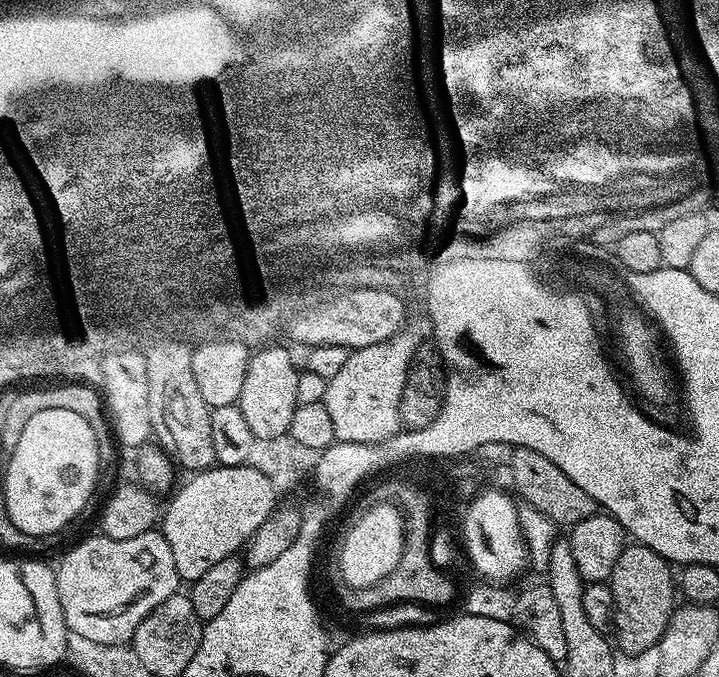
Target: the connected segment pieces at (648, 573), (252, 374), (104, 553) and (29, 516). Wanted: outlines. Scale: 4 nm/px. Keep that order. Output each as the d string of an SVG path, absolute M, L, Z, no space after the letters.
M629 543L622 550L618 562L614 562L610 587L614 596L612 628L614 633L616 632L615 647L621 653L632 656L639 656L641 652L655 649L678 600L673 565L646 545Z
M264 346L251 353L246 378L242 382L242 394L238 401L242 415L245 416L247 424L250 426L250 434L254 434L257 440L260 439L278 439L279 436L288 435L290 418L294 418L296 409L296 399L298 398L298 378L301 369L296 368L292 361L292 356L284 348L274 348L275 346Z
M153 530L138 534L138 538L115 540L103 534L88 536L76 544L55 565L58 602L62 602L65 625L74 635L82 635L102 644L127 645L138 630L142 618L155 608L162 606L166 598L177 595L182 581L174 566L174 554L170 554L170 542L166 542L163 531Z
M44 408L24 424L18 442L10 450L8 469L4 472L4 504L10 522L26 534L43 538L60 532L84 507L96 492L96 475L99 474L98 443L94 430L82 414L65 408Z

